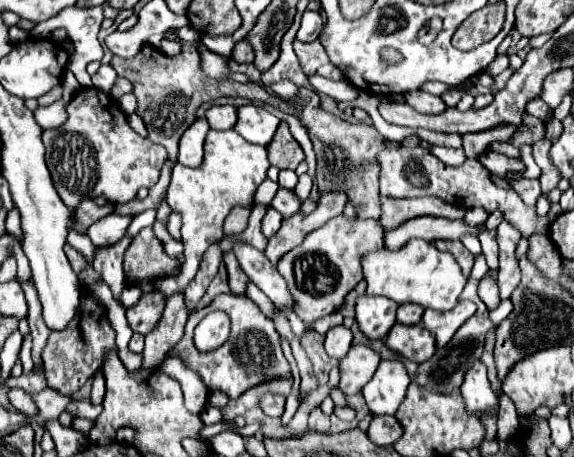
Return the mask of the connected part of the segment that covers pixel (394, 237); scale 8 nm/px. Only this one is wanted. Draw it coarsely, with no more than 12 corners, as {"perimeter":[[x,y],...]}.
{"perimeter":[[415,217],[387,231],[387,247],[411,239],[459,239],[483,229],[465,221]]}

